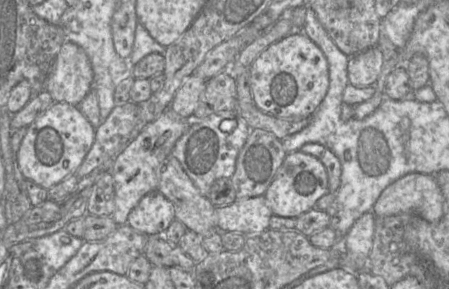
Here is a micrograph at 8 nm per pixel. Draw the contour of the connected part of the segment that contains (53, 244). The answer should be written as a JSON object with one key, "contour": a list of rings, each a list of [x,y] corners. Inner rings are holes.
{"contour":[[[61,229],[35,239],[33,248],[42,255],[46,264],[55,272],[77,253],[83,242],[82,238]]]}

